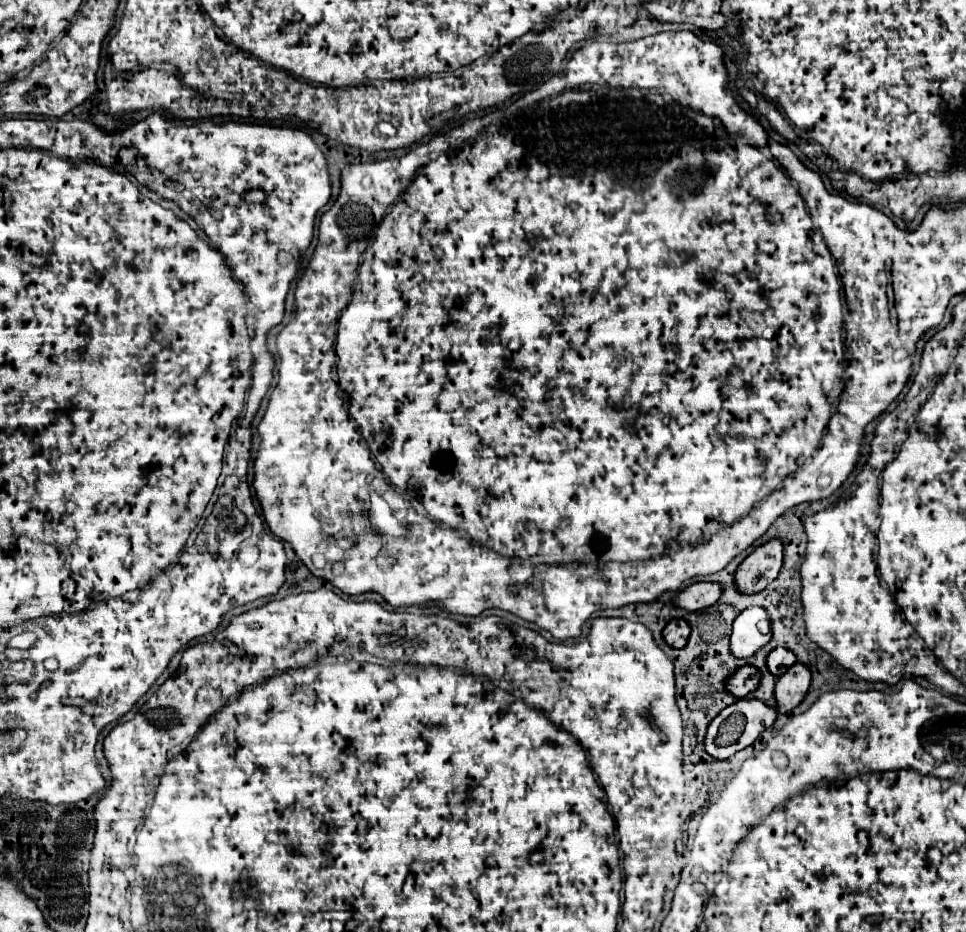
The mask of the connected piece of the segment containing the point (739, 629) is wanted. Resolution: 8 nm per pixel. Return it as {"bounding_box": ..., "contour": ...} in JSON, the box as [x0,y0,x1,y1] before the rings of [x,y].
{"bounding_box":[730,607,772,657],"contour":[[[748,607],[734,619],[730,651],[736,657],[750,657],[772,639],[772,633],[758,631],[758,621],[762,619],[768,619],[764,607]]]}

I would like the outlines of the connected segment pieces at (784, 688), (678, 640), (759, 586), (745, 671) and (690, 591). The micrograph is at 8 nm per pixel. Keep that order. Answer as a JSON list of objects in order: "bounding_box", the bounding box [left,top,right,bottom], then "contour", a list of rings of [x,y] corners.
[{"bounding_box":[774,663,810,711],"contour":[[[794,663],[776,683],[774,695],[778,701],[778,711],[792,711],[802,703],[806,691],[810,687],[810,669],[802,663]]]},{"bounding_box":[664,619,690,647],"contour":[[[672,619],[666,627],[664,627],[664,641],[670,647],[684,647],[690,635],[690,625],[686,619]]]},{"bounding_box":[736,539,784,595],"contour":[[[770,539],[764,545],[758,545],[738,567],[736,587],[746,595],[758,593],[772,583],[782,569],[784,545],[780,539]]]},{"bounding_box":[726,665,760,697],"contour":[[[744,665],[740,667],[732,677],[728,677],[726,689],[734,695],[734,697],[748,697],[750,693],[756,691],[760,683],[760,671],[752,665]]]},{"bounding_box":[674,583,722,611],"contour":[[[692,583],[674,597],[674,605],[686,611],[702,611],[718,603],[722,595],[720,583]]]}]

